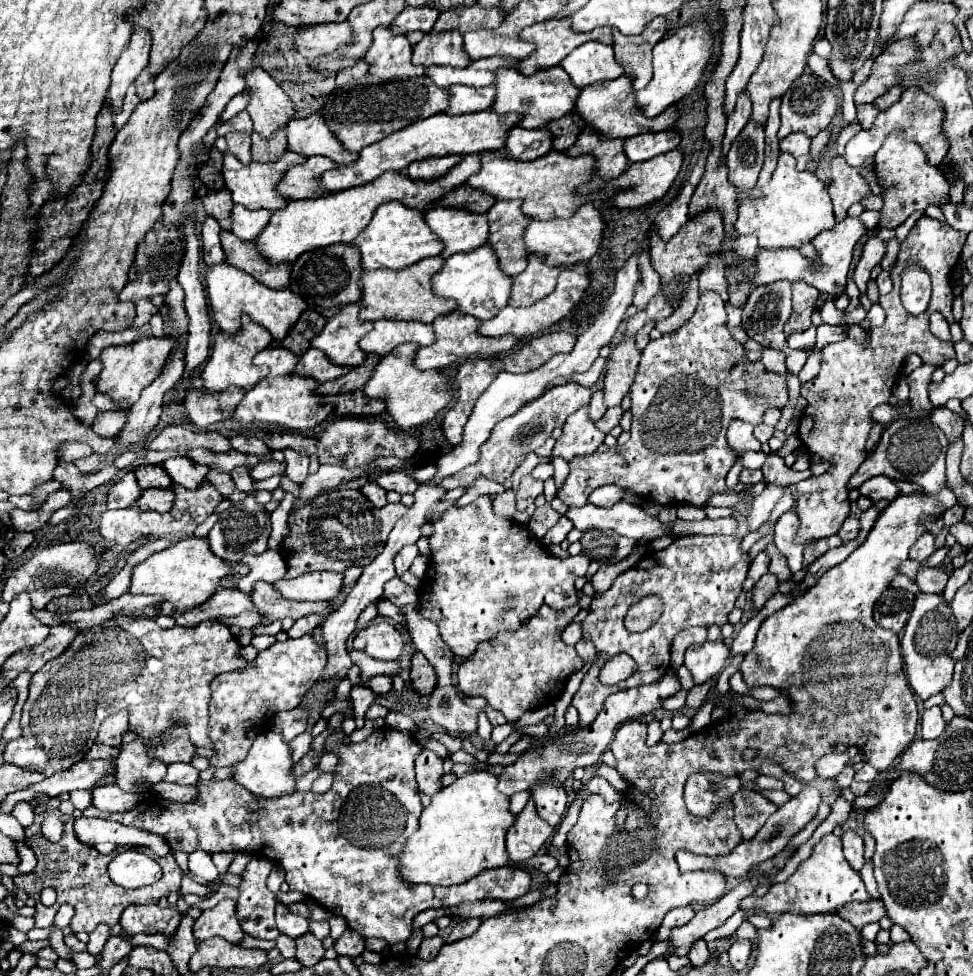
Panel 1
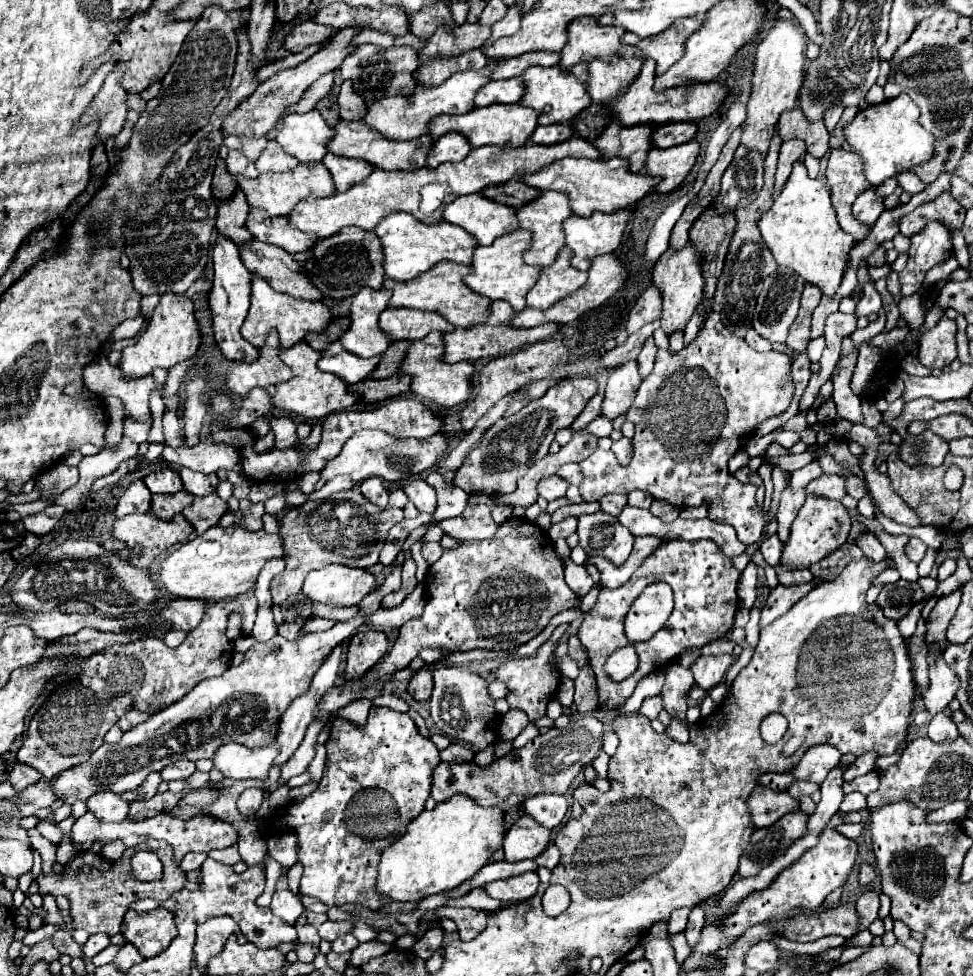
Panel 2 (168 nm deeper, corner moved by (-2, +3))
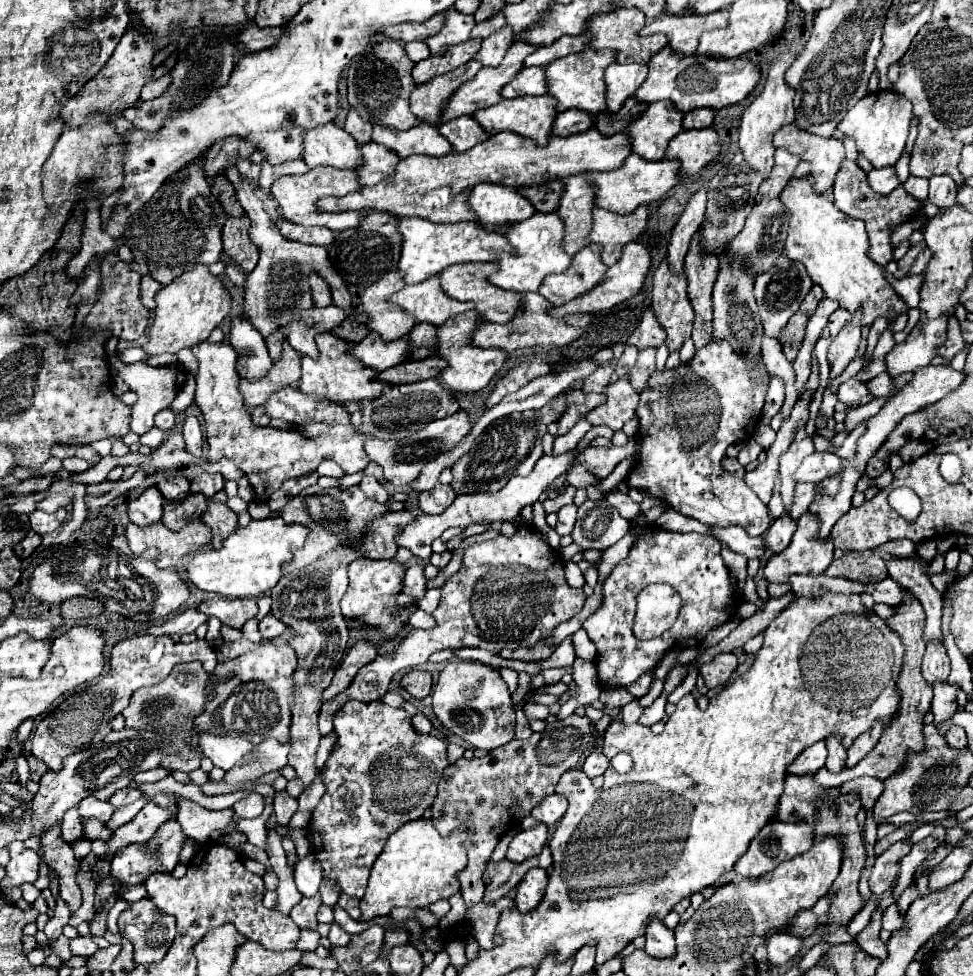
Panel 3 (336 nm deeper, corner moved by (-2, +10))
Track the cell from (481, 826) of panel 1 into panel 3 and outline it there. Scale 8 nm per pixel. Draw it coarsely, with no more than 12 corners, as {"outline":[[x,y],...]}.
{"outline":[[401,826],[373,864],[359,922],[457,894],[465,828]]}

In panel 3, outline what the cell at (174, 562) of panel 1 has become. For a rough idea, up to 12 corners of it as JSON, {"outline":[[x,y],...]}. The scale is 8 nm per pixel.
{"outline":[[251,520],[221,550],[197,552],[187,578],[255,598],[283,576],[309,530]]}

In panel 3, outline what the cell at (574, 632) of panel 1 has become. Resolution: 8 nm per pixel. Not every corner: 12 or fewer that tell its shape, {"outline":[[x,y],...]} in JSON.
{"outline":[[583,628],[573,634],[579,658],[595,660],[595,644]]}

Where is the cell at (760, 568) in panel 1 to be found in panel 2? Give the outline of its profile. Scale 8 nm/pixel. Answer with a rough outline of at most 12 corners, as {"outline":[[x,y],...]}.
{"outline":[[777,535],[761,543],[765,563],[775,567],[781,559],[783,543]]}

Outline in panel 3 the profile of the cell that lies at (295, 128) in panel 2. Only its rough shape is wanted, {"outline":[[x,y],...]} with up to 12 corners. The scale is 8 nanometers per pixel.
{"outline":[[333,122],[305,132],[309,168],[359,168],[361,146]]}

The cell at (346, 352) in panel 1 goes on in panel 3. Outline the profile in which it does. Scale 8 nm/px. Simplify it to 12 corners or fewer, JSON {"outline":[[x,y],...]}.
{"outline":[[395,270],[365,288],[367,326],[383,340],[399,340],[415,326],[411,314],[387,302],[403,286]]}

